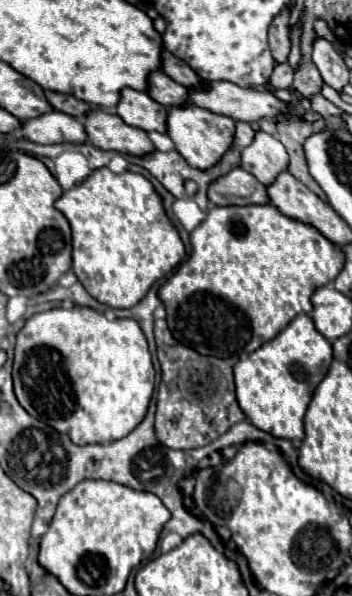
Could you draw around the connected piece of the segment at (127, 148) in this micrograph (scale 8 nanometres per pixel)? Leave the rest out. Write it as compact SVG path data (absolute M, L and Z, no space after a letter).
M100 108L86 114L84 128L88 132L88 142L100 150L112 150L124 156L140 156L148 154L148 150L156 150L144 130L132 128L120 116Z

